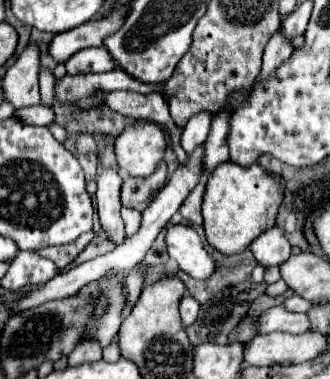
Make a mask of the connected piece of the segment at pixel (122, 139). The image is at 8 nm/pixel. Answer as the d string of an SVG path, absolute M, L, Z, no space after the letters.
M149 121L127 125L115 139L119 169L131 177L149 177L167 149L165 131Z

